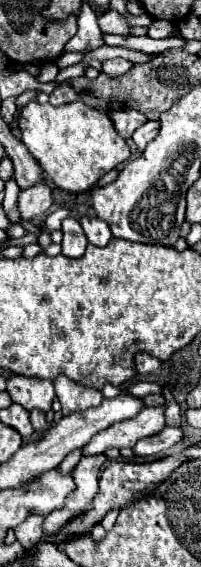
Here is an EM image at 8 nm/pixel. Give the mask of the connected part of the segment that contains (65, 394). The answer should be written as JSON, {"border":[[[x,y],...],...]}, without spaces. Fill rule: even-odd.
{"border":[[[56,378],[54,382],[56,388],[56,398],[62,404],[62,414],[70,414],[74,410],[86,410],[86,408],[94,408],[100,406],[102,402],[102,392],[100,390],[92,390],[86,386],[80,386],[78,382],[72,382],[70,378]]]}

